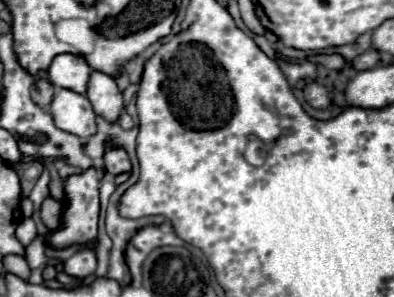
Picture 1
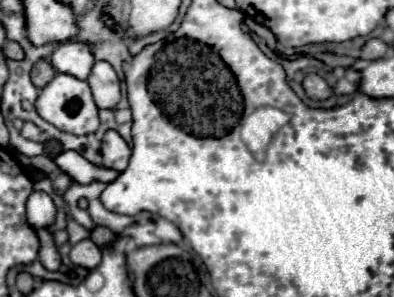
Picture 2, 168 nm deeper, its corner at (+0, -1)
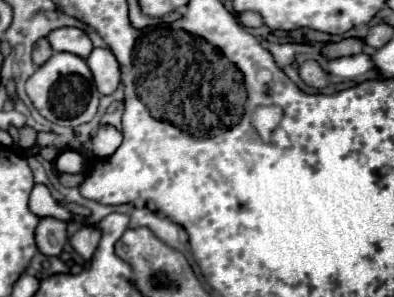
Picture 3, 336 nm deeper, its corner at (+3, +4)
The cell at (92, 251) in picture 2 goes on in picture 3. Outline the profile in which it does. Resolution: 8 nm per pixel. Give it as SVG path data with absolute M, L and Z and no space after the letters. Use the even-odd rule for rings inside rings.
M83 226L79 232L75 232L71 236L71 246L75 248L75 252L79 252L85 260L93 258L93 252L99 244L101 232L97 226Z

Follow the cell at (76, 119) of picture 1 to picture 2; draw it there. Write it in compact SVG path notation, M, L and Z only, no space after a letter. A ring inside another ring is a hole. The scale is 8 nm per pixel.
M56 73L54 79L44 89L40 89L40 95L36 99L36 109L44 121L72 135L88 135L98 129L98 107L92 99L88 83L66 73Z

